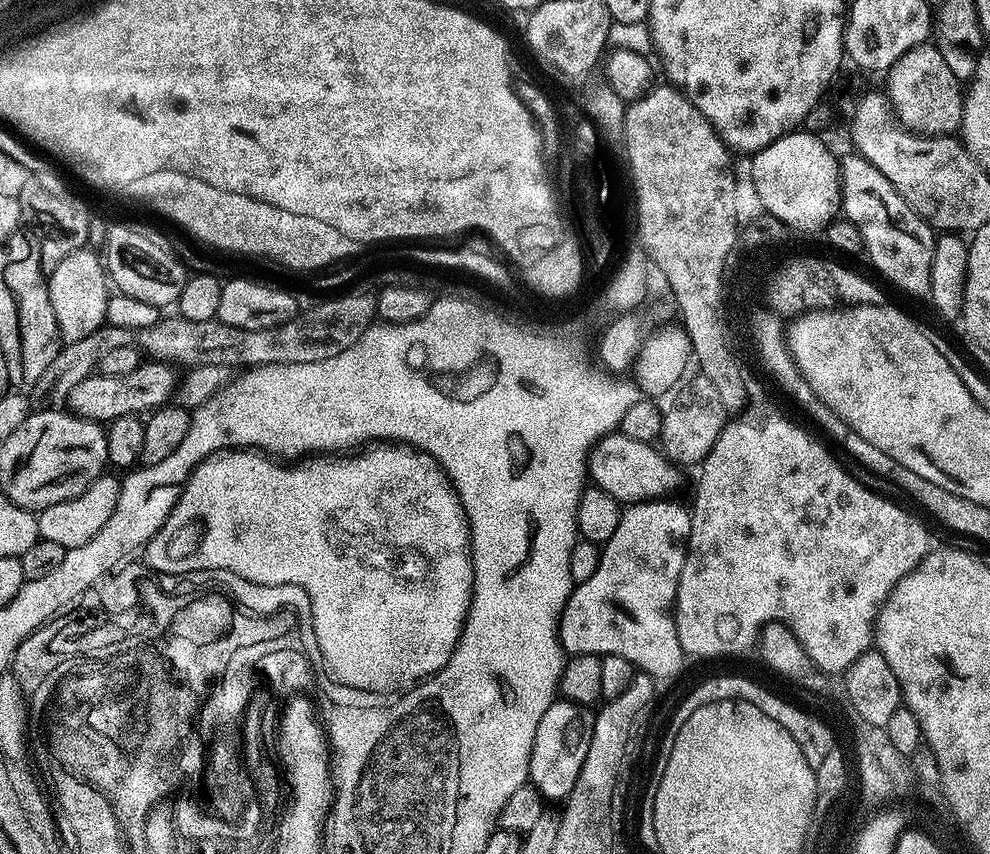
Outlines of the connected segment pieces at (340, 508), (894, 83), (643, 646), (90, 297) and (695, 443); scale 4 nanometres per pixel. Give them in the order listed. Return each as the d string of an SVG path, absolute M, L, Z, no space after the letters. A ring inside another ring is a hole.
M380 442L351 454L312 454L299 462L277 462L256 450L224 450L210 455L192 471L188 483L180 489L180 497L174 510L140 549L138 559L139 567L144 572L144 580L148 580L148 590L160 592L163 596L202 590L204 570L210 570L214 566L232 568L234 586L224 588L226 596L240 592L240 580L258 590L269 588L275 583L292 588L292 580L304 580L303 591L306 598L310 598L310 610L317 615L315 628L323 648L322 660L327 664L328 672L331 672L335 681L344 681L345 684L355 684L362 688L400 687L401 684L408 684L409 680L415 680L440 667L440 664L450 662L456 644L464 633L468 607L472 605L472 537L468 515L464 513L452 479L446 475L442 465L430 454L403 442Z
M925 42L906 50L886 73L886 95L896 118L904 126L925 136L950 136L960 132L964 117L965 89L961 77L946 62L935 43Z
M653 498L643 502L637 502L631 506L625 507L623 511L621 511L618 530L614 530L614 534L611 538L602 545L598 570L594 570L594 574L590 574L590 578L579 581L579 583L573 587L571 594L568 595L568 601L564 607L564 611L560 613L558 639L560 647L564 649L565 653L571 654L572 656L594 655L601 658L606 656L621 656L632 663L633 669L649 675L656 682L668 680L671 676L676 676L683 670L684 660L686 661L686 653L676 633L674 605L676 602L678 582L682 574L682 566L684 565L684 558L688 555L688 535L692 529L692 514L685 505L683 508L678 501L666 499L667 498Z
M87 247L79 248L74 254L66 254L62 262L47 277L50 306L54 306L54 318L65 341L86 338L106 324L106 306L110 295L110 281L101 257L88 252Z
M701 374L694 376L692 384L683 385L684 393L677 398L676 404L664 412L658 444L673 465L699 465L710 454L714 442L718 442L718 434L722 434L726 423L726 409L715 381Z

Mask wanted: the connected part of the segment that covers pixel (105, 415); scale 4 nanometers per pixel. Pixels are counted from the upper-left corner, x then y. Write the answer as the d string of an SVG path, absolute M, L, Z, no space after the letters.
M142 362L138 370L130 370L130 374L121 376L106 376L93 374L81 381L73 383L71 411L85 416L88 420L110 422L114 418L148 414L157 408L164 407L173 399L178 387L177 370L167 362Z

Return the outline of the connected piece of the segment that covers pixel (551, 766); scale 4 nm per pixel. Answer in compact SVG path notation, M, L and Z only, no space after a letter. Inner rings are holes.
M569 701L554 702L542 714L538 722L538 730L534 734L532 753L528 763L528 780L531 787L540 793L545 801L567 800L578 781L579 771L586 759L590 747L592 728L595 725L595 715L579 705Z

